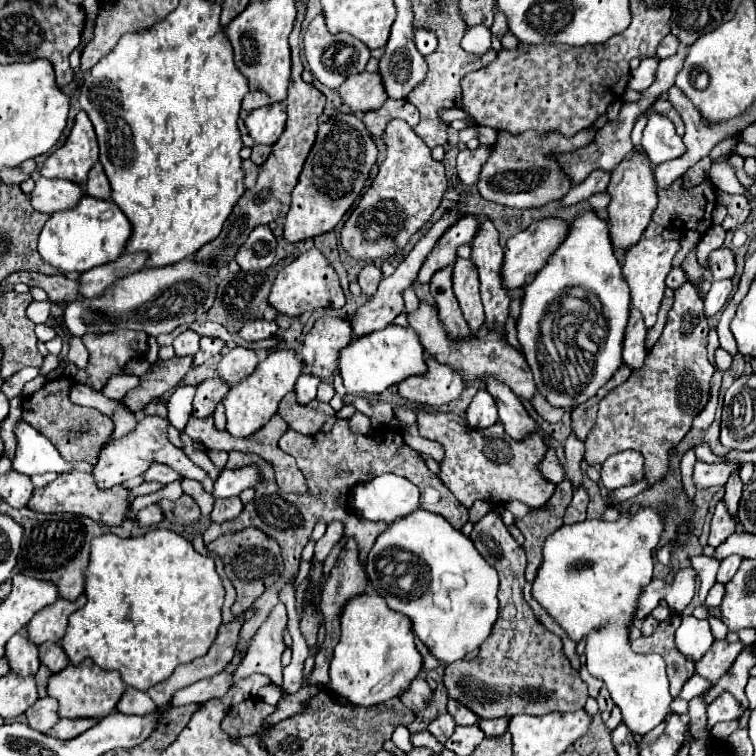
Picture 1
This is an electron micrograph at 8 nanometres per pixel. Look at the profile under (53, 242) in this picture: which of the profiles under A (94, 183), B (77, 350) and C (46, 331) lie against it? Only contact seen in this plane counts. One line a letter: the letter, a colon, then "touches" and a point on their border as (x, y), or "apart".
A: touches (98, 197)
B: apart
C: apart

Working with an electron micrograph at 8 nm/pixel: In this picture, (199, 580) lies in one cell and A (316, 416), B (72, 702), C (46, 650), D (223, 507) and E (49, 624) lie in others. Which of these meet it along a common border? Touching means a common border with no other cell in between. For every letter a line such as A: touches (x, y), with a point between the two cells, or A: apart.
A: apart
B: touches (102, 668)
C: touches (65, 653)
D: apart
E: touches (71, 614)

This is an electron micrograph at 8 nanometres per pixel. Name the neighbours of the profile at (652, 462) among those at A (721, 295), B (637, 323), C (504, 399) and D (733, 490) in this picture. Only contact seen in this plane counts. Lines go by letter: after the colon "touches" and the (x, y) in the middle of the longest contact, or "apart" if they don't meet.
A: touches (703, 308)
B: touches (643, 362)
C: apart
D: apart

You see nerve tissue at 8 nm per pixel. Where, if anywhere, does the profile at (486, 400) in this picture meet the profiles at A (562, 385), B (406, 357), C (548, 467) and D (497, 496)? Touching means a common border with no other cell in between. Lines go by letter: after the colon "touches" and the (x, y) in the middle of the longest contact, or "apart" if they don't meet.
A: apart
B: apart
C: apart
D: touches (478, 427)

